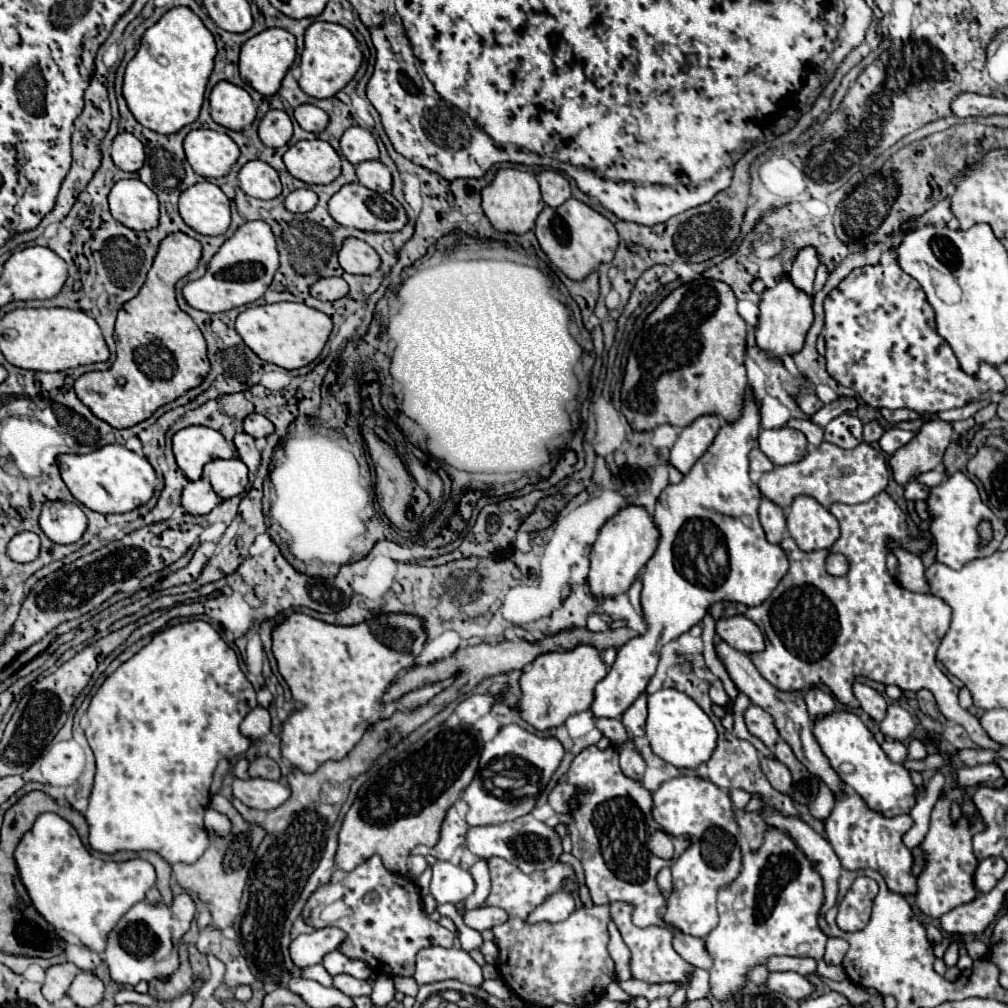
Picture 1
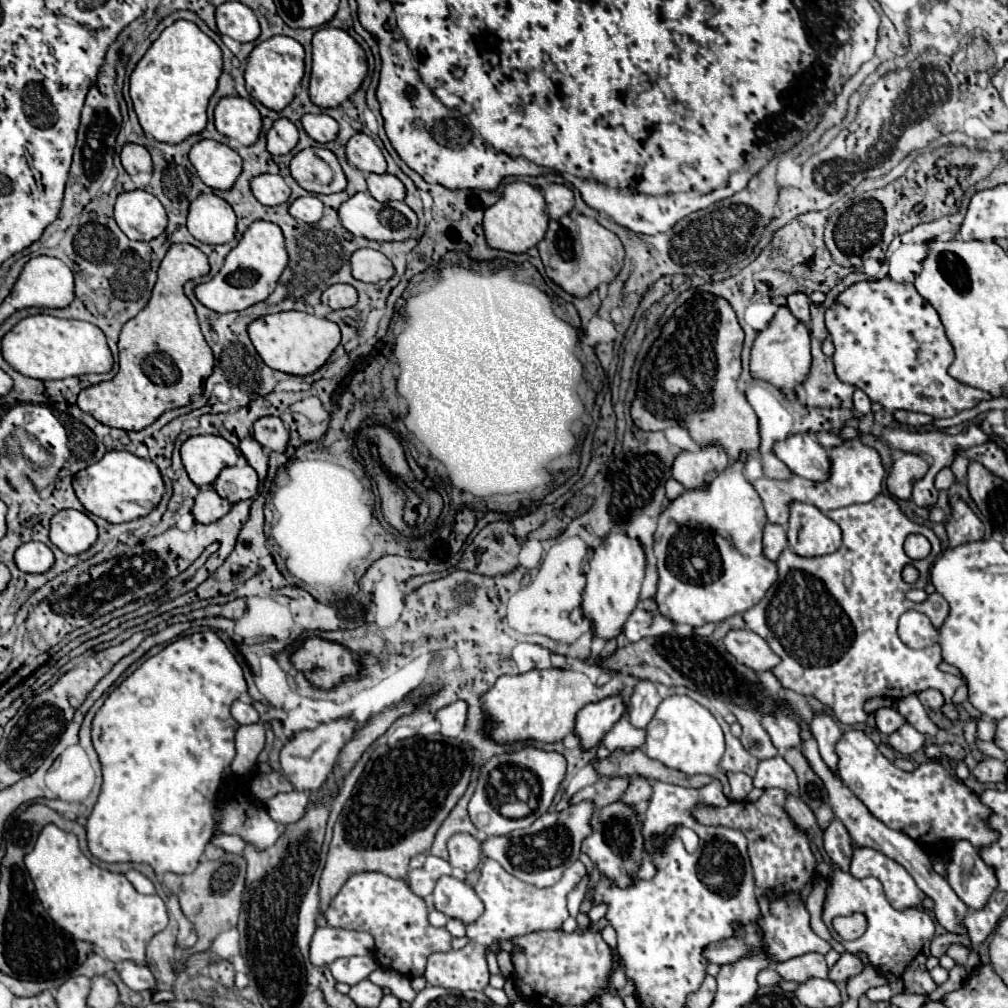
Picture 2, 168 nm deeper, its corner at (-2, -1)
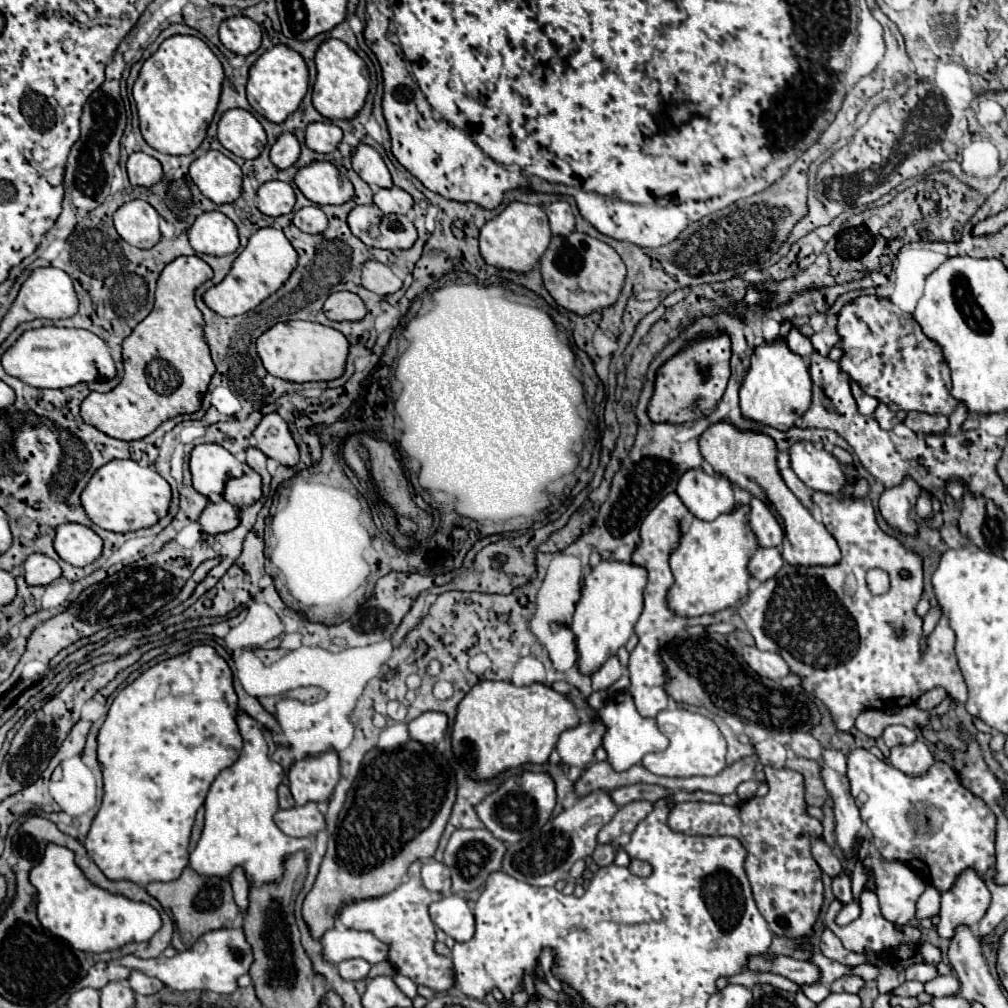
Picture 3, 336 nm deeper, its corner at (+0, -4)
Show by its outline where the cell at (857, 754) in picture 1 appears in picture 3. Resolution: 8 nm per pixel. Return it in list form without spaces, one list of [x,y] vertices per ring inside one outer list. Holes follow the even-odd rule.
[[[857,748],[849,754],[847,768],[851,794],[883,860],[913,868],[941,894],[963,870],[971,868],[983,878],[995,864],[995,814],[961,786],[949,764],[935,762],[925,776],[915,778]]]

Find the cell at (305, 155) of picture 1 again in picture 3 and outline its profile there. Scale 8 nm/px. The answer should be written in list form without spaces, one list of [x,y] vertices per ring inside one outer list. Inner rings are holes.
[[[313,162],[301,168],[295,184],[305,198],[319,206],[345,204],[353,198],[353,184],[331,162]]]

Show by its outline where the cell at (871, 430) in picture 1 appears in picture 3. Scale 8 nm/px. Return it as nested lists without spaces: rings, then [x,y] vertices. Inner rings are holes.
[[[879,404],[877,406],[877,410],[875,410],[875,420],[879,422],[879,426],[883,428],[883,430],[893,430],[893,426],[897,426],[899,422],[903,422],[903,418],[905,418],[905,412],[893,412],[893,410],[889,410],[887,408],[887,404]]]

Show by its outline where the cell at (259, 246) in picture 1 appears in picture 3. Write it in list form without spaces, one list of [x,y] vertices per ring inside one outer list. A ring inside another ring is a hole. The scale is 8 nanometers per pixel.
[[[261,228],[249,238],[247,248],[237,256],[225,280],[219,282],[215,288],[209,288],[203,294],[203,300],[219,316],[245,314],[255,306],[259,306],[263,300],[267,300],[271,294],[275,294],[279,286],[283,286],[283,282],[287,282],[287,278],[297,266],[297,260],[299,256],[295,254],[295,248],[291,246],[291,242],[285,238],[281,230]]]

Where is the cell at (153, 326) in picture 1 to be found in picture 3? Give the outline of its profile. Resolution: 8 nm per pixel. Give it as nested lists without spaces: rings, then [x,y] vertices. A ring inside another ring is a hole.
[[[181,256],[165,266],[157,280],[155,306],[151,314],[137,324],[137,328],[123,340],[123,364],[125,376],[117,388],[107,394],[91,392],[81,404],[81,418],[117,440],[141,440],[149,436],[159,424],[179,414],[193,414],[201,408],[201,400],[207,392],[209,380],[215,374],[215,364],[209,354],[209,346],[203,336],[205,320],[201,310],[195,306],[195,290],[203,282],[213,278],[213,270],[199,256]]]

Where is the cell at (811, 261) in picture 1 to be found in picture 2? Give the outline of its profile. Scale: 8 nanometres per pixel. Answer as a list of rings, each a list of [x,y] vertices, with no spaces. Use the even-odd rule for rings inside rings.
[[[795,291],[795,293],[791,293],[791,295],[787,297],[787,307],[791,309],[791,313],[793,313],[799,321],[803,321],[803,323],[807,323],[807,325],[809,325],[809,319],[811,319],[811,315],[809,315],[809,305],[811,305],[809,295],[805,295],[803,291]]]

